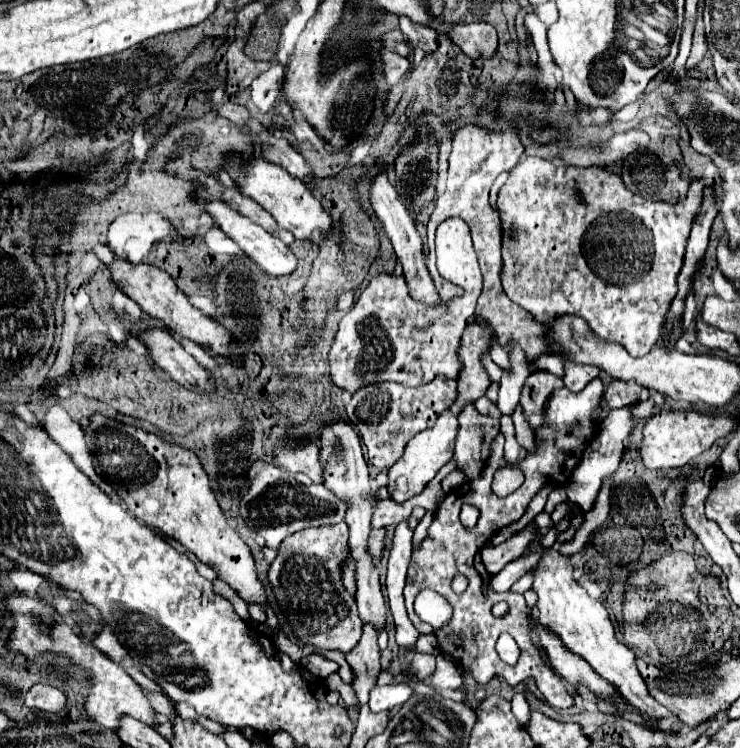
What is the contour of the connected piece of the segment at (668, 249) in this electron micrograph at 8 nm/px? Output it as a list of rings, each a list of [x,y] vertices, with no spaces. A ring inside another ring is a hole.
[[[534,156],[522,158],[510,170],[496,200],[502,220],[502,286],[506,294],[544,328],[550,328],[554,318],[562,314],[582,316],[598,338],[622,344],[630,356],[646,356],[656,346],[664,316],[676,296],[676,276],[682,268],[688,234],[702,202],[702,190],[710,182],[712,178],[692,182],[688,198],[670,206],[632,194],[620,174],[604,168],[576,168]],[[576,192],[582,192],[584,202],[578,202]]]

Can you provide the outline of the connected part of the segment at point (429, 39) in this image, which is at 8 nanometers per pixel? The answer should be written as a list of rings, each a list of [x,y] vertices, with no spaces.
[[[400,16],[400,30],[408,38],[410,46],[414,46],[416,50],[422,50],[424,54],[434,52],[434,48],[436,48],[436,32],[430,26],[414,24],[410,18]]]

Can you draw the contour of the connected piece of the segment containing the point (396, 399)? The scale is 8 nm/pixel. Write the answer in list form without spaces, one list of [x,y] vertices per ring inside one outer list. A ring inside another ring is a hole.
[[[442,376],[418,388],[404,388],[396,382],[382,382],[382,384],[370,384],[358,390],[352,396],[350,404],[346,406],[346,414],[352,428],[358,432],[358,436],[366,444],[370,462],[378,470],[386,470],[402,458],[406,444],[418,432],[434,426],[438,416],[446,408],[450,408],[456,398],[458,398],[458,384]]]

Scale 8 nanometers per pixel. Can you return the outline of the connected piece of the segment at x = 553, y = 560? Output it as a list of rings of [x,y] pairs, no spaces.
[[[550,548],[550,552],[542,552],[542,560],[532,568],[532,590],[538,596],[538,620],[544,624],[550,632],[554,632],[566,648],[580,654],[590,666],[630,702],[650,718],[658,720],[660,730],[664,732],[678,732],[682,728],[682,722],[668,712],[664,706],[660,706],[650,694],[646,692],[646,684],[642,676],[638,674],[638,668],[634,664],[634,652],[616,640],[614,626],[608,618],[608,610],[600,600],[592,600],[588,592],[576,582],[574,578],[574,566],[568,556],[562,556],[556,548]]]

